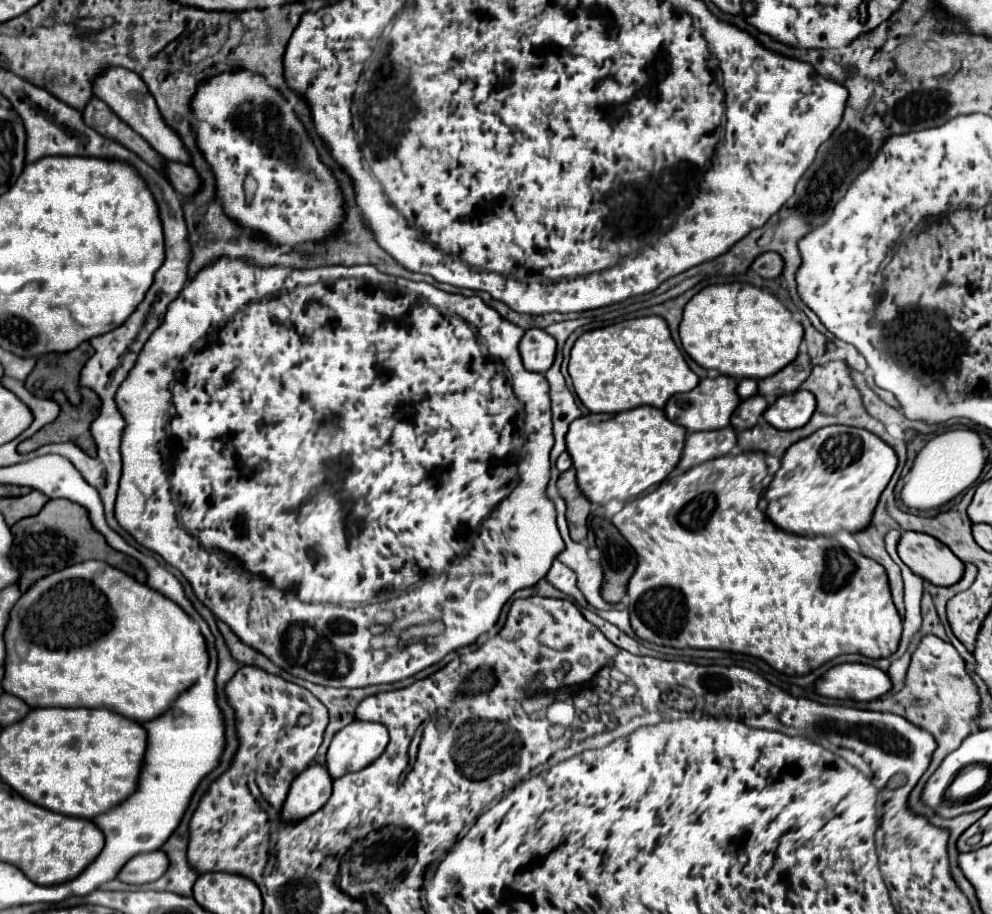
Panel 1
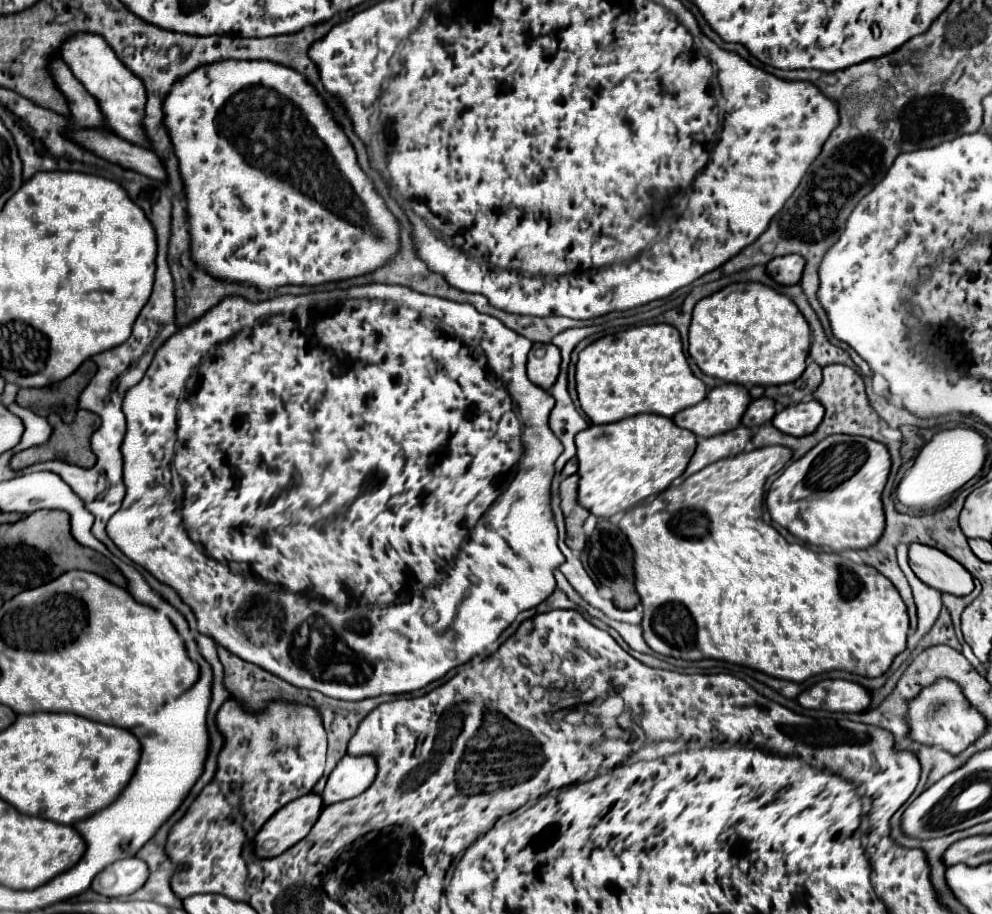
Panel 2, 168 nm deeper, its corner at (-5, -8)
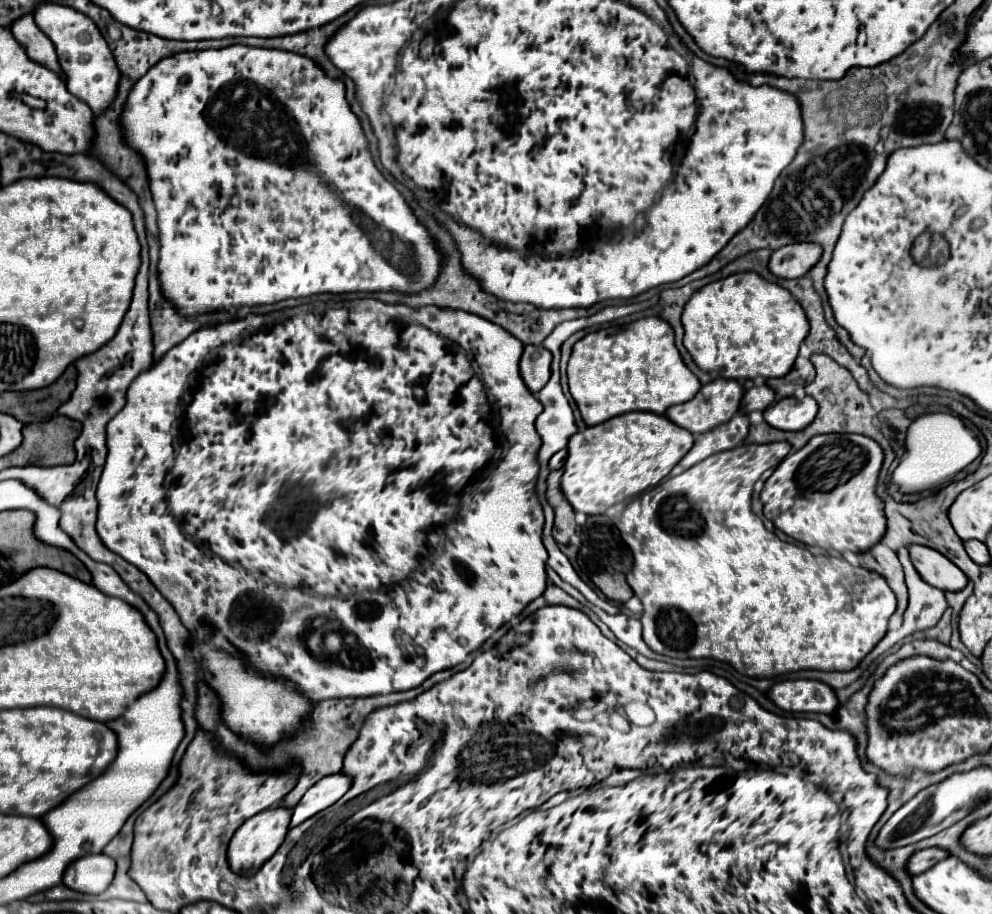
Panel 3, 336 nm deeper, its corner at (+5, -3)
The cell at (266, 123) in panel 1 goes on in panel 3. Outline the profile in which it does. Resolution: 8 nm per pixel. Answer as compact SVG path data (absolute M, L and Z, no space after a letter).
M230 45L224 49L208 49L208 51L184 51L184 53L176 53L174 57L166 57L166 61L160 61L158 65L154 65L154 69L150 69L146 73L146 77L142 77L138 81L138 85L134 85L134 93L130 93L128 103L126 103L126 113L122 113L122 127L126 133L126 141L130 145L134 145L144 157L146 157L146 165L148 165L148 173L150 173L150 191L154 197L154 205L158 211L158 227L160 227L160 281L162 281L162 291L166 293L166 299L170 299L172 305L178 305L178 311L184 311L188 315L198 315L198 313L206 313L206 311L214 311L214 309L238 309L240 305L264 305L264 303L276 303L288 297L306 297L306 295L314 295L314 293L348 293L348 291L422 291L428 285L434 283L438 269L440 269L440 253L434 245L434 241L430 239L428 231L418 225L416 217L412 215L412 209L406 205L406 201L402 199L402 195L396 191L396 187L392 183L388 183L384 179L384 175L376 169L372 155L368 151L368 141L362 133L360 121L358 117L350 111L350 105L346 101L344 95L344 85L342 81L334 81L330 77L324 75L322 69L318 69L308 57L296 55L296 53L286 53L286 51L278 51L278 49L258 49L258 47L246 47L246 45Z

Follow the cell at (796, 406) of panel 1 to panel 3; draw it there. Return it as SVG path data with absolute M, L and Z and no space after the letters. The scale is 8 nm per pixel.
M804 397L804 399L782 399L774 405L770 405L770 409L764 411L764 419L768 425L782 429L782 431L800 431L806 425L810 425L816 417L818 405L812 397Z

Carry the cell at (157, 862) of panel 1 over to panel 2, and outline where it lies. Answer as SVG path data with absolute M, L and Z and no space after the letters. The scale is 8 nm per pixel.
M122 858L112 862L112 866L106 866L106 870L96 876L96 882L92 882L90 888L102 896L118 898L136 892L140 886L144 886L146 878L148 866L144 862L138 858Z

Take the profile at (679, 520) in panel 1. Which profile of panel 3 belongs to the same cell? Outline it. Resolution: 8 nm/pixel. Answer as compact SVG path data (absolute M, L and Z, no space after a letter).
M784 441L782 443L766 443L766 445L740 445L740 447L730 449L730 451L714 453L708 459L704 459L704 461L696 463L694 467L686 469L684 473L680 473L676 477L670 477L670 479L664 479L656 487L640 493L638 497L634 497L624 507L622 515L614 519L614 525L620 529L620 535L622 535L624 543L628 545L628 549L634 557L632 571L626 575L626 581L632 587L634 595L644 605L644 615L640 619L642 621L642 637L652 651L674 657L674 659L710 657L710 659L730 663L742 675L756 677L756 679L772 679L776 675L802 671L802 669L852 671L882 641L882 637L888 631L888 619L896 611L896 597L894 597L894 593L888 587L884 577L880 577L874 571L862 569L862 567L858 567L858 573L856 573L856 567L852 567L842 557L812 555L810 551L806 555L806 549L802 549L794 543L782 541L776 533L772 533L764 527L760 517L754 515L754 511L750 507L750 493L752 493L754 483L760 479L760 475L764 471L774 469L788 453L790 453L790 445L784 443Z

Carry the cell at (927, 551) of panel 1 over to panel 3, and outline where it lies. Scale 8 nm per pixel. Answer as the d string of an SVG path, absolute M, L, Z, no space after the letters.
M910 545L908 551L912 565L928 585L942 591L962 591L966 587L968 577L942 553L924 545Z

